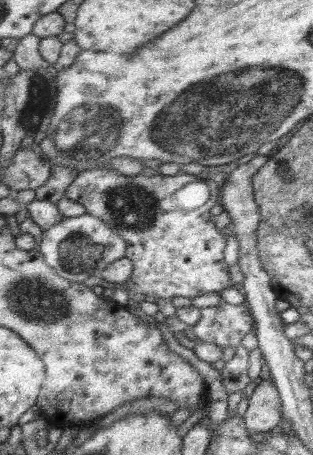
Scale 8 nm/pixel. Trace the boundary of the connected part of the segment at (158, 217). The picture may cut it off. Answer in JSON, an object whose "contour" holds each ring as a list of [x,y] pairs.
{"contour":[[[103,167],[83,170],[74,182],[71,182],[65,190],[64,198],[81,204],[86,213],[101,220],[108,228],[118,231],[121,238],[126,241],[125,256],[133,263],[131,276],[125,280],[123,286],[127,287],[129,299],[138,303],[155,300],[172,300],[173,297],[196,298],[208,294],[211,291],[220,292],[233,287],[229,275],[229,265],[223,259],[223,250],[227,246],[225,236],[220,234],[214,223],[209,220],[210,210],[217,200],[217,188],[211,194],[205,206],[197,210],[181,210],[175,208],[175,192],[183,188],[189,182],[199,180],[197,176],[178,173],[175,176],[163,176],[161,173],[147,178],[140,174],[135,177],[123,176],[119,171]]]}

